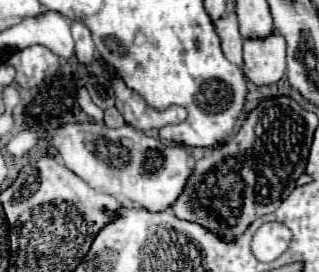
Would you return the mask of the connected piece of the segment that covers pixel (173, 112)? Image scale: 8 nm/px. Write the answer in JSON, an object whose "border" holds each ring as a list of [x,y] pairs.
{"border":[[[121,79],[113,81],[113,89],[117,97],[115,107],[123,115],[125,123],[129,123],[135,129],[141,129],[141,131],[161,129],[163,125],[179,123],[179,121],[185,121],[187,117],[187,111],[183,107],[169,107],[167,111],[155,111],[147,107],[147,103],[135,91],[131,91]]]}

